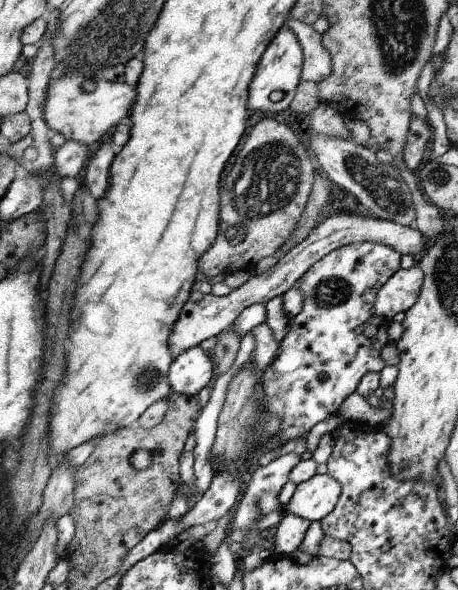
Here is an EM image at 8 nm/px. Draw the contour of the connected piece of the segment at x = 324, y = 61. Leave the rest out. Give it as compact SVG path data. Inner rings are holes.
M288 18L287 25L297 36L303 52L303 65L300 78L312 82L323 81L332 71L329 51L322 46L322 34L313 26Z

